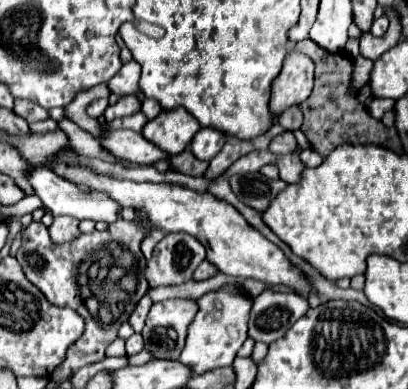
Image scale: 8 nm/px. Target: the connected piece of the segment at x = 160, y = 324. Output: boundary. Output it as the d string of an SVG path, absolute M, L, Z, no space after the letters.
M169 299L155 303L141 331L145 351L149 351L153 359L177 361L185 345L187 327L193 321L195 313L197 303L189 299Z

